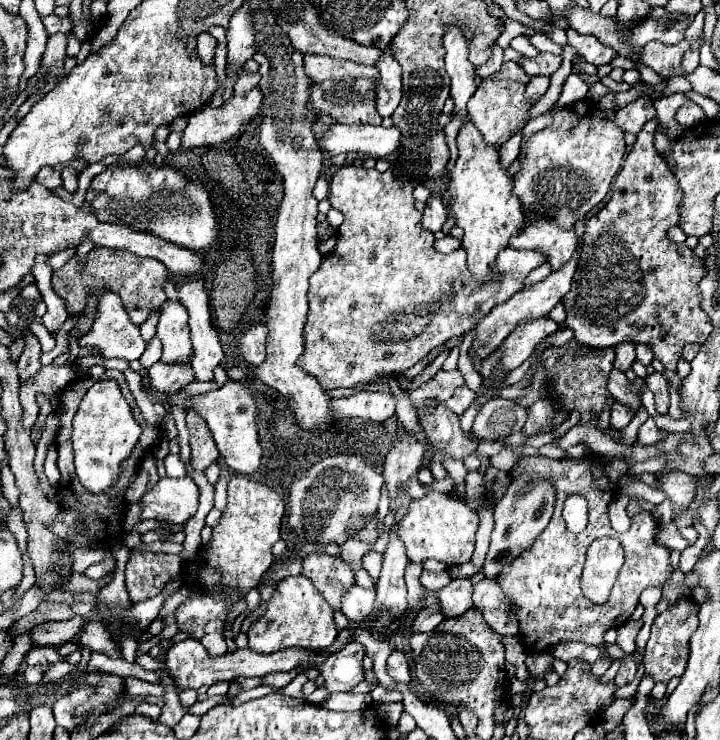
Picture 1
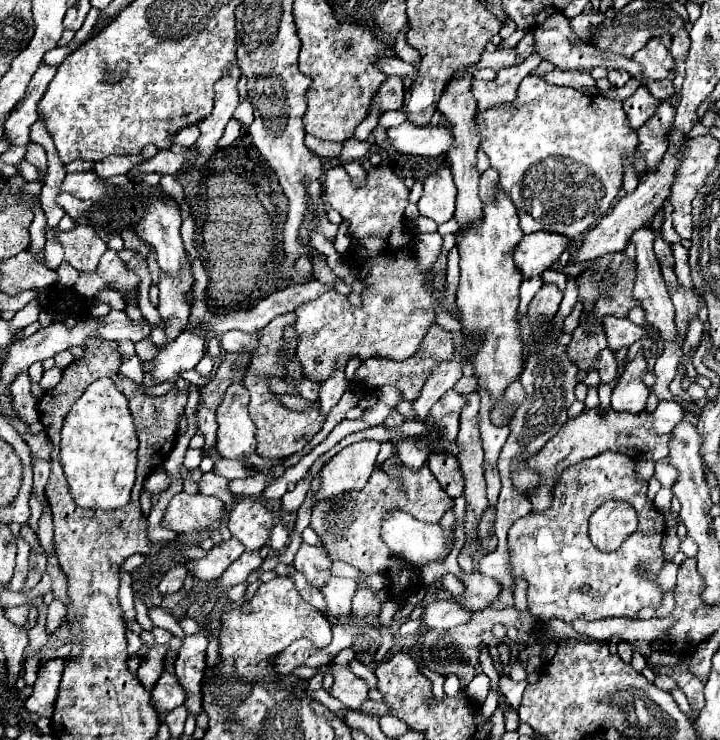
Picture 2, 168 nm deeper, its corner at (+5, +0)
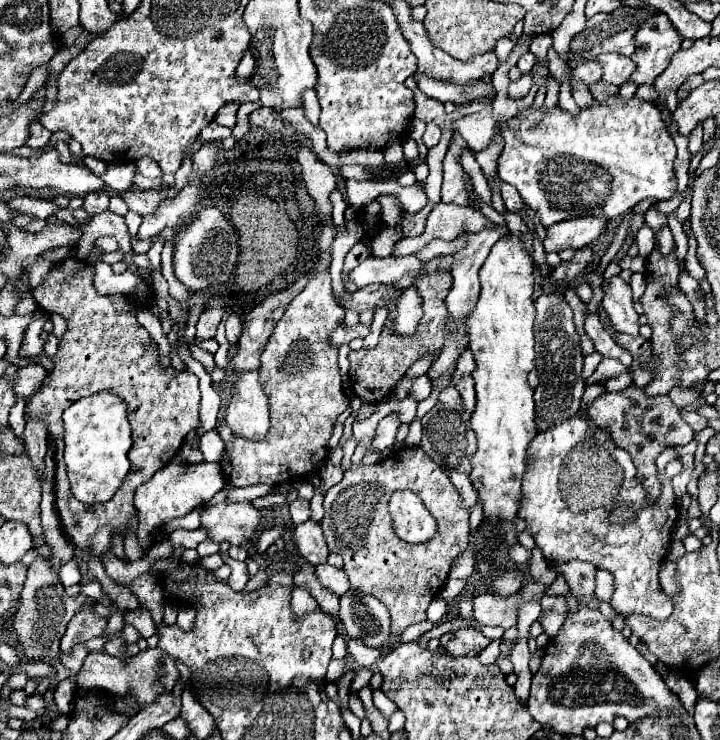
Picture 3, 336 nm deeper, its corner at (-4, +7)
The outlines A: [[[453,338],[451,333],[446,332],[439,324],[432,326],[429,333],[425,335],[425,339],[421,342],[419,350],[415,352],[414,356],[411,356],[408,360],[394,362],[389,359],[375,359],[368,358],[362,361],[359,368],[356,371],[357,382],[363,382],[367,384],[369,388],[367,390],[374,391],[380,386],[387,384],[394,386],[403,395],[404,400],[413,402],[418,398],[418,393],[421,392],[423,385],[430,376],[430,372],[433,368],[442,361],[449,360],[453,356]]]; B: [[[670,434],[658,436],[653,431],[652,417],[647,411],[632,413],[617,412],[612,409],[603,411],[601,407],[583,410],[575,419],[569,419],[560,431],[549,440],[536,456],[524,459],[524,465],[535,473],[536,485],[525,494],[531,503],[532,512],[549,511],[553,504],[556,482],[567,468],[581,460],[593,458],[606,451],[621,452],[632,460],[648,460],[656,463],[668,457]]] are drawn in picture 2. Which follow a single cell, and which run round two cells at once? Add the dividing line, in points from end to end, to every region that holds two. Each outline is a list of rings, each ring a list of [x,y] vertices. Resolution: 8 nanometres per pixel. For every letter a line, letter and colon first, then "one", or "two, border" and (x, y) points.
A: one
B: one

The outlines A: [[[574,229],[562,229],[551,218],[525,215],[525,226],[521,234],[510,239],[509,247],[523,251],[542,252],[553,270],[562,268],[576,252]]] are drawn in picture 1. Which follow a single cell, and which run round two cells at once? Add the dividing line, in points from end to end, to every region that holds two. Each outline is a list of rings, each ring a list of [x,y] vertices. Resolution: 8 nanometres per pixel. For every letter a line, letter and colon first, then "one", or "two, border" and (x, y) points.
A: one

